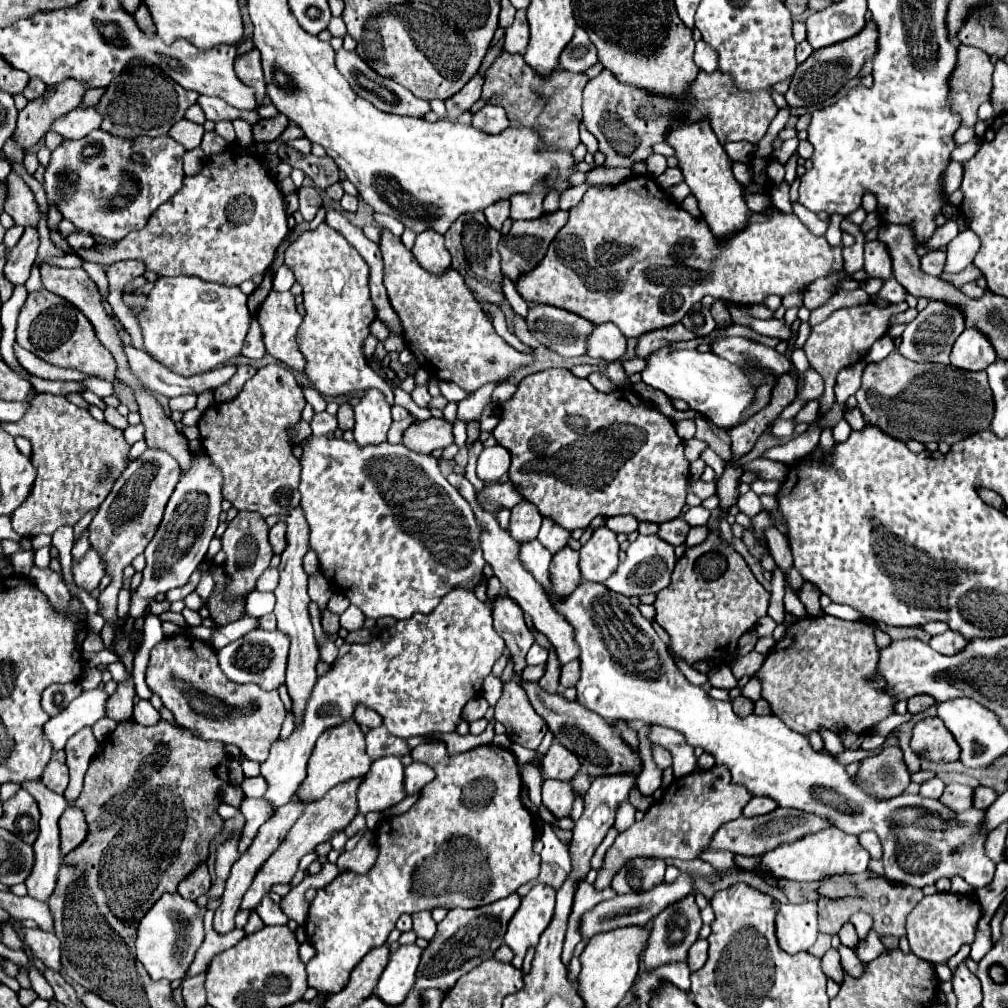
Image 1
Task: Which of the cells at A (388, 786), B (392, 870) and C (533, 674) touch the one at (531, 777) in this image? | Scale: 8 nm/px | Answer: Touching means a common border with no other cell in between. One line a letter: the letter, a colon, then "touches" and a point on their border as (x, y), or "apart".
A: apart
B: touches (520, 776)
C: apart

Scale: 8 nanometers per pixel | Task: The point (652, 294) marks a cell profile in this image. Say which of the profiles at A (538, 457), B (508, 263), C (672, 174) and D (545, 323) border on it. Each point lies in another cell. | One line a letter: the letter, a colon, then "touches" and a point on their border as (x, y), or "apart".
A: apart
B: touches (547, 248)
C: touches (659, 184)
D: touches (565, 310)

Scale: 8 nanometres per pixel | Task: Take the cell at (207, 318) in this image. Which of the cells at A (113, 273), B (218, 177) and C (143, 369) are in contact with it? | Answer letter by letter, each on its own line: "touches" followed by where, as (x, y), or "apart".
A: touches (139, 327)
B: touches (200, 278)
C: touches (176, 372)

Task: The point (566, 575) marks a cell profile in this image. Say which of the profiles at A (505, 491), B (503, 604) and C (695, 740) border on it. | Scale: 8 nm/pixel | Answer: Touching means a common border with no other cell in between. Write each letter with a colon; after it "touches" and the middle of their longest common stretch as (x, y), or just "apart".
A: apart
B: apart
C: touches (551, 581)

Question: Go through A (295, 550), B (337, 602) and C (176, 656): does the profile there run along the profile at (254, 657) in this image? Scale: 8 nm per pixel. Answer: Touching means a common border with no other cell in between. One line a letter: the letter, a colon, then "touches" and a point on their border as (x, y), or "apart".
A: touches (288, 650)
B: apart
C: touches (238, 682)

